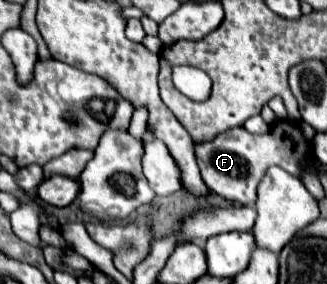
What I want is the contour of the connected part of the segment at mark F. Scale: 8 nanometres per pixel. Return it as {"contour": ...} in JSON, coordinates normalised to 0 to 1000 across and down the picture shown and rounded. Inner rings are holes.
{"contour":[[[844,430],[820,472],[765,472],[752,451],[703,451],[642,500],[612,500],[593,514],[599,570],[624,648],[691,704],[783,704],[783,662],[820,585],[856,585],[875,606],[917,620],[917,563],[948,556],[948,507],[930,493],[911,437]]]}

